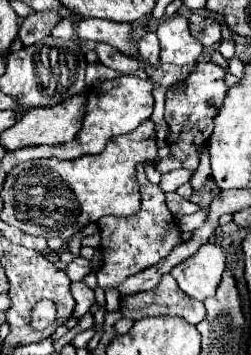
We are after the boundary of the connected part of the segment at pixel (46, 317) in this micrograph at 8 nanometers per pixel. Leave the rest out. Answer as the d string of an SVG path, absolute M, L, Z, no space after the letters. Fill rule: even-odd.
M48 299L40 300L31 313L31 327L36 331L44 331L46 327L50 327L56 319L56 311L54 305Z

